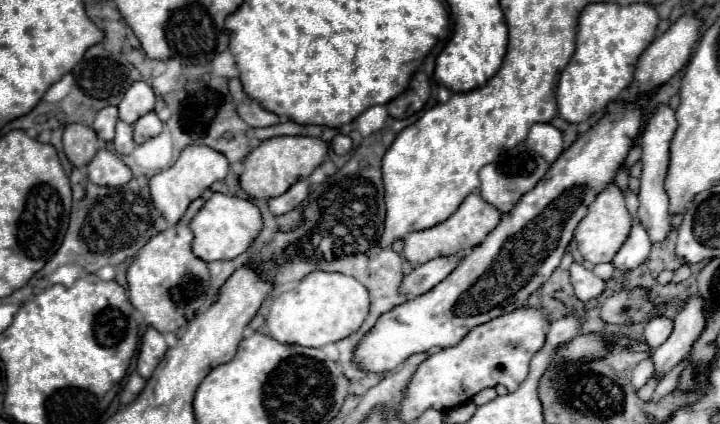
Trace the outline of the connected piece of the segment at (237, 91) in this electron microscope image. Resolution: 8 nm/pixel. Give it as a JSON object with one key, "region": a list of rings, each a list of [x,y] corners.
{"region":[[[238,78],[230,80],[230,94],[232,98],[238,102],[238,114],[240,118],[250,124],[252,128],[268,128],[280,122],[280,116],[276,116],[274,112],[268,112],[266,108],[262,108],[256,100],[252,100],[244,90]]]}

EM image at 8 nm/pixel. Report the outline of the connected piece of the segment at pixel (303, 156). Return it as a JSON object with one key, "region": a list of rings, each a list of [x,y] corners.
{"region":[[[276,136],[260,142],[244,160],[240,186],[250,198],[274,198],[284,194],[296,180],[308,178],[326,158],[328,146],[322,138],[310,136]]]}

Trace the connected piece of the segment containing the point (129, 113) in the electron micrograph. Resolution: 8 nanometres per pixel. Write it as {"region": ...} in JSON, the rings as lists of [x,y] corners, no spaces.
{"region":[[[140,80],[140,82],[134,82],[124,94],[122,102],[118,104],[118,114],[124,122],[134,124],[140,116],[154,110],[154,102],[156,102],[156,96],[152,92],[152,86]]]}

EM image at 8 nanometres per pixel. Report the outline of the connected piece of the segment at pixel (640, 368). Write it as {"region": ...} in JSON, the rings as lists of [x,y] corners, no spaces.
{"region":[[[646,358],[640,364],[636,364],[636,368],[632,370],[632,380],[630,380],[632,388],[634,390],[640,390],[644,386],[644,382],[648,382],[650,374],[652,374],[652,360]]]}

